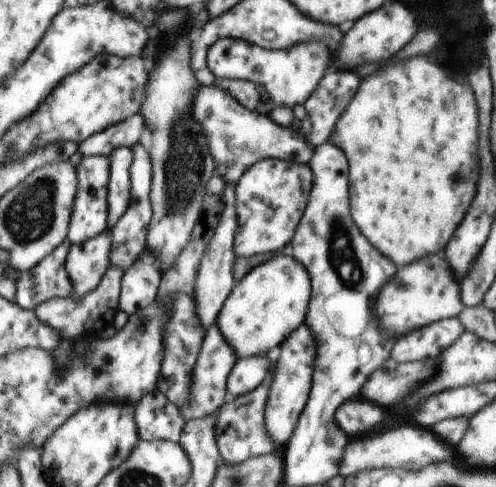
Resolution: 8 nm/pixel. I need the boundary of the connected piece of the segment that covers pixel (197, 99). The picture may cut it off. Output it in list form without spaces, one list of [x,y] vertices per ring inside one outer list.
[[[200,85],[191,100],[191,113],[207,136],[215,173],[225,183],[235,185],[246,170],[264,159],[281,160],[290,165],[309,164],[312,148],[304,142],[298,128],[282,127],[269,116],[248,110],[220,87]]]

